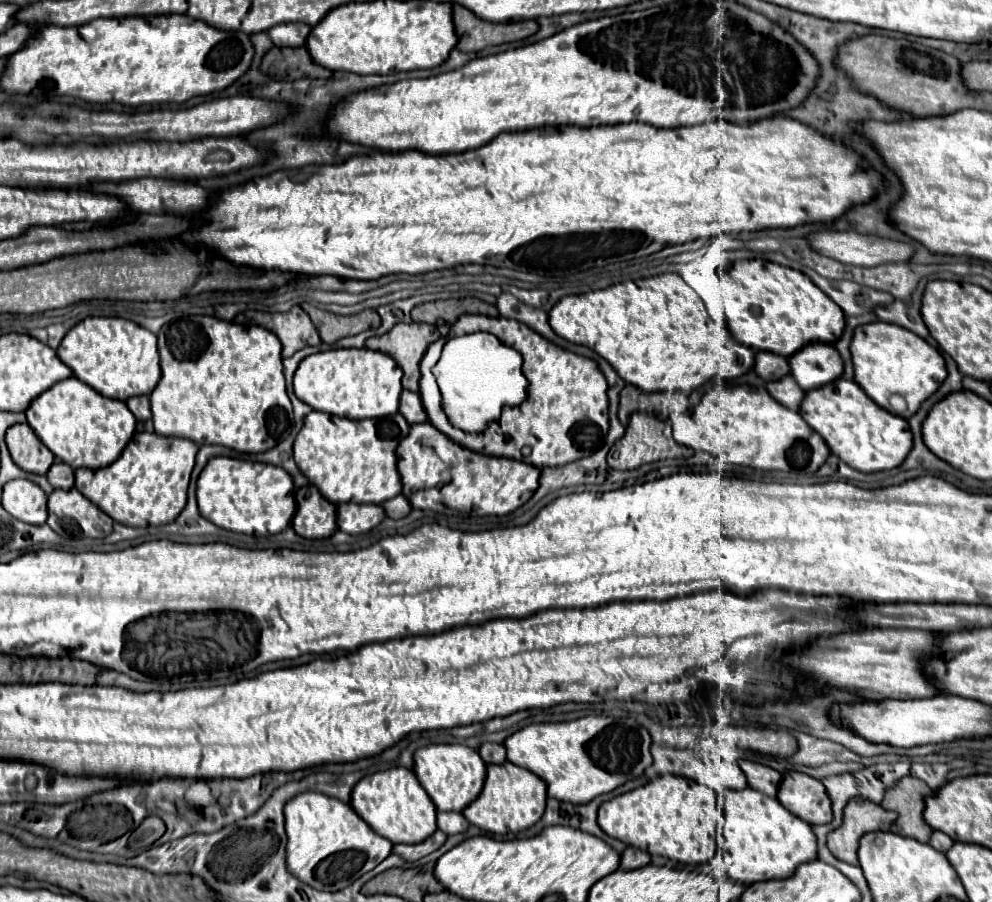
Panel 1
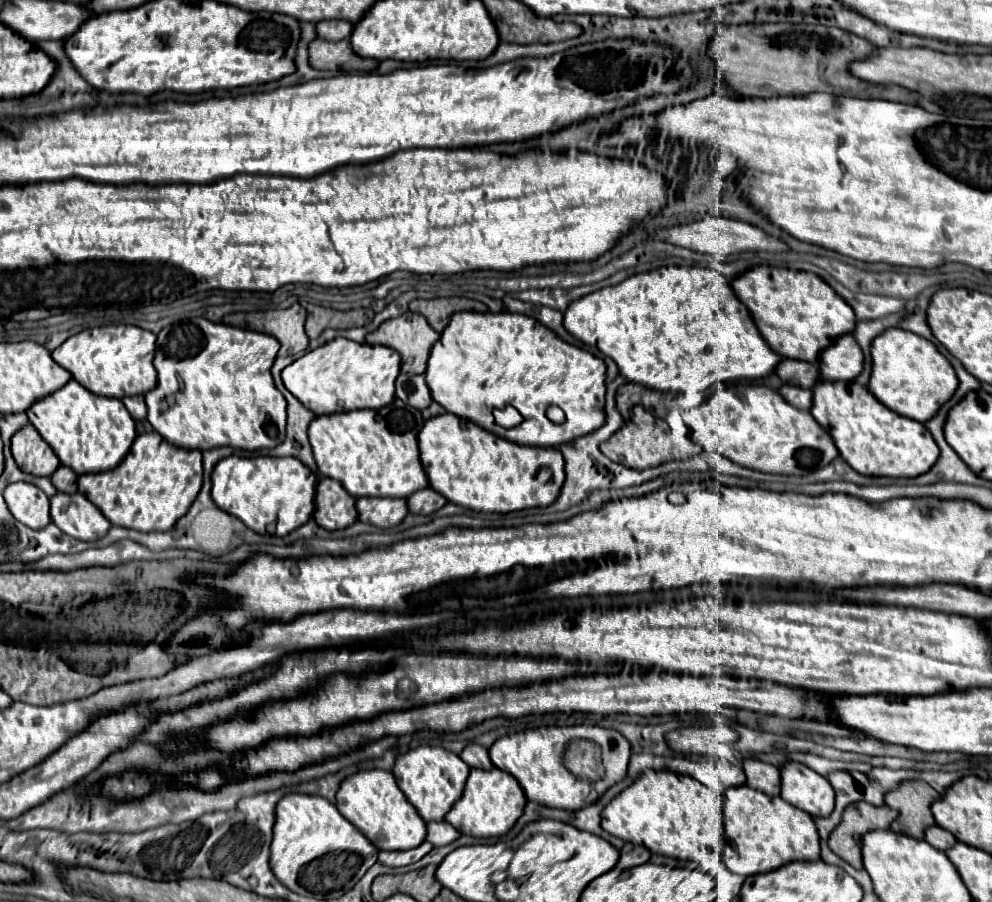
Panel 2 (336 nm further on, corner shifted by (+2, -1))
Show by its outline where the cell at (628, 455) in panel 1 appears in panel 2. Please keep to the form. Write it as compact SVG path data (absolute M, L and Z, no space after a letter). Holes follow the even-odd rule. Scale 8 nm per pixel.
M643 406L633 408L631 420L623 428L619 428L609 440L605 440L601 444L601 452L609 460L613 460L617 464L623 464L627 468L635 468L635 470L653 468L653 466L659 466L659 464L675 458L673 448L671 448L671 430L669 430L667 422L657 418L655 414L647 412Z

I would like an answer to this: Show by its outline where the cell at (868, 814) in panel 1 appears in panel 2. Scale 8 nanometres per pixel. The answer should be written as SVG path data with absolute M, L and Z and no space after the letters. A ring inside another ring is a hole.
M853 802L845 808L841 824L829 836L829 848L853 868L861 870L861 838L879 828L889 828L897 812L887 806L871 806L867 802Z

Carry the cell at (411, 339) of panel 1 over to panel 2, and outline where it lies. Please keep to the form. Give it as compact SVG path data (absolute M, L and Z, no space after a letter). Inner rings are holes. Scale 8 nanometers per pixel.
M405 312L387 320L375 332L367 334L367 344L383 344L401 354L401 372L411 372L415 362L415 374L425 372L429 350L437 340L439 334L415 312Z

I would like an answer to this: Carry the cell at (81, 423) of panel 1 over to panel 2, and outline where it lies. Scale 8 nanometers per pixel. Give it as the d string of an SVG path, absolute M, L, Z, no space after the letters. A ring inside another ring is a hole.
M69 380L61 390L45 396L27 410L29 422L37 428L41 438L49 442L61 464L77 474L105 472L115 468L129 452L135 440L135 422L121 400L95 396L79 382Z

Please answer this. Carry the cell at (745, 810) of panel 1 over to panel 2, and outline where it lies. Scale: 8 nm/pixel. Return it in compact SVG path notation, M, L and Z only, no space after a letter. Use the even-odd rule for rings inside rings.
M749 786L727 788L723 808L727 836L723 860L731 872L755 876L793 860L819 860L819 834L813 818L779 796L771 798Z

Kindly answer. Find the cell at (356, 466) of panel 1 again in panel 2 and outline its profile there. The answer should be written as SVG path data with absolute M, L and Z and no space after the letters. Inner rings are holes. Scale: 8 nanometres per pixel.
M395 400L395 404L379 410L317 416L313 426L309 426L309 442L319 472L341 482L341 486L345 486L345 490L355 498L369 496L365 492L379 492L373 496L380 497L409 498L417 490L429 486L417 448L421 426L421 412Z

